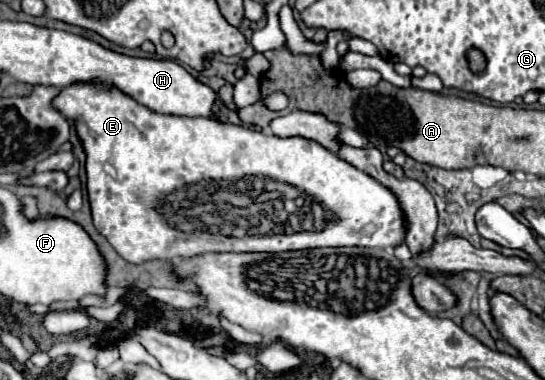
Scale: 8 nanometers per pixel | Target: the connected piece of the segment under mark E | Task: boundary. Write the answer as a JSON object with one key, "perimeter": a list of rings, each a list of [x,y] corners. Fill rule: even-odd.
{"perimeter":[[[101,81],[63,87],[53,99],[53,107],[75,123],[77,137],[83,143],[93,225],[107,237],[113,249],[133,265],[153,259],[169,261],[175,257],[197,257],[221,251],[279,253],[343,245],[395,247],[405,237],[405,219],[395,195],[367,173],[355,169],[323,145],[317,145],[317,141],[305,137],[283,139],[207,117],[189,119],[161,115],[133,101],[133,97],[121,93],[117,87],[101,85]],[[209,181],[219,185],[219,193],[209,191]],[[305,193],[317,197],[317,201],[333,213],[333,221],[325,221],[325,229],[305,233],[301,207],[309,207],[309,211],[311,207],[319,207],[315,203],[307,205],[311,199],[305,199]]]}

